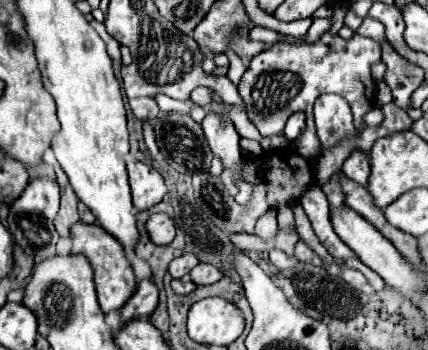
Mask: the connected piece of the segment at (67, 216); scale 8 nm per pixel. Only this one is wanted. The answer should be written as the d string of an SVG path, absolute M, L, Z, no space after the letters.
M58 171L56 177L58 177L60 191L62 191L62 203L60 203L60 211L54 219L54 227L60 233L60 237L68 237L70 227L74 223L78 223L78 197L74 195L74 191L68 183L68 177L62 171Z

